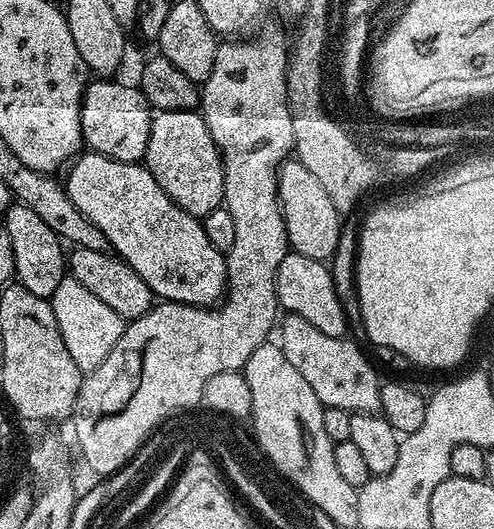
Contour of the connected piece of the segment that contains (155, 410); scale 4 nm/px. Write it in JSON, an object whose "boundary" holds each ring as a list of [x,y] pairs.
{"boundary":[[[268,29],[253,41],[224,39],[217,44],[214,67],[202,83],[199,112],[224,161],[224,204],[234,219],[234,247],[226,254],[228,283],[222,300],[215,307],[179,305],[161,300],[152,310],[127,322],[110,355],[80,382],[78,399],[72,408],[70,426],[76,432],[84,461],[99,475],[118,472],[128,463],[145,441],[167,419],[181,411],[191,410],[204,400],[204,388],[214,375],[243,370],[246,359],[273,336],[278,325],[276,276],[288,252],[286,223],[276,193],[276,175],[281,162],[293,152],[294,127],[290,119],[286,79],[288,78],[289,46],[284,37]]]}

